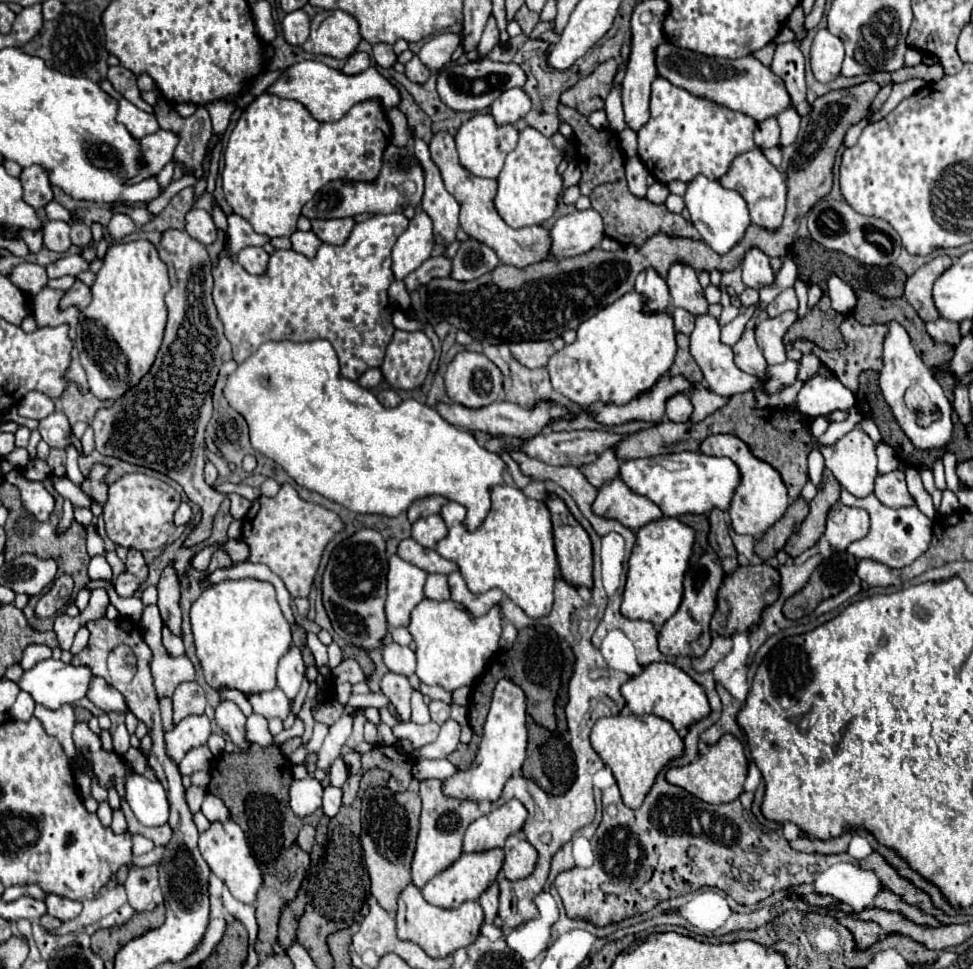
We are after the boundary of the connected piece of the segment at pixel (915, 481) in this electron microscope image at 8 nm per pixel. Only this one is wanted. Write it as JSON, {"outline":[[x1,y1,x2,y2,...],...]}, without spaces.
{"outline":[[912,470,912,482,908,484,908,490,912,492,912,496,914,496,914,502,916,502,918,510,920,510,920,512,924,512,928,518,932,518,932,520,934,520,936,510,934,510,934,504,932,504,930,494,928,494,928,492,924,490,924,486,922,486,922,480,920,480,918,470]]}

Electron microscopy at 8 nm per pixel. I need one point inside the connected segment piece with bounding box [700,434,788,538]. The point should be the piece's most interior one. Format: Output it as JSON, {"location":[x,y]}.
{"location":[761,499]}

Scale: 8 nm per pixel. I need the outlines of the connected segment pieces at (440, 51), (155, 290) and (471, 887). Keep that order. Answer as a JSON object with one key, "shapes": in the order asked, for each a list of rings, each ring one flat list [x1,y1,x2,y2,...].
{"shapes":[[[448,32,448,34,436,36,436,38,428,40,428,42,422,46,418,58,422,60,422,64,424,64,428,70,438,72,438,70,442,70,442,68,450,62,450,56,452,56,452,52,458,48,458,44,460,44,460,38,458,38,456,34,450,34,450,32]],[[136,240,128,244,116,242,108,248,104,266,100,268,98,278,92,286,92,304,80,312,76,338,76,348,80,352,82,366,88,376,90,392,98,400,118,400,118,396,124,396,130,388,134,388,134,384,142,380,142,376,146,376,146,372,150,372,150,364,154,364,156,360,166,326,164,296,168,290,168,268,158,258,154,244,150,244,148,240]],[[500,848,488,850,488,852,476,852,476,854,464,852,456,864,452,864,448,870,444,870,432,878,422,888,422,894,430,904,434,904,438,908,446,908,446,910,458,908,460,904,470,902,470,900,478,900,480,894,486,892,488,886,496,880,498,872,502,870,502,860,504,860,504,852]]]}

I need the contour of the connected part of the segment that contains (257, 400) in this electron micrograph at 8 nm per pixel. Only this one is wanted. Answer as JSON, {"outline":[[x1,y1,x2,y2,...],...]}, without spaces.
{"outline":[[314,340,314,342,304,342,304,344,296,344,296,342,264,342,246,362,242,362,236,372,232,372,228,376,228,382,226,382,226,388,224,388,224,396,228,400,228,404,244,416,244,420,248,422,248,430,250,430,250,444,256,452,264,454,266,458,272,458,278,466,282,466,286,470,286,474,296,480,296,484,312,490,312,492,318,492,322,496,326,496,328,500,334,500,338,504,342,504,344,508,356,512,356,514,380,514,380,516,398,516,402,512,408,510,408,506,420,498,426,498,426,496,444,496,446,500,450,502,458,502,466,508,466,518,464,518,464,526,474,532,482,520,488,516,490,512,490,490,494,486,502,486,506,484,504,478,502,478,502,470,508,470,506,462,500,458,500,454,496,452,490,452,486,450,484,446,480,446,474,438,472,432,468,430,460,430,452,424,448,424,434,408,426,406,426,404,420,404,416,400,404,400,400,406,396,408,384,408,376,396,358,386,358,382,352,382,348,378,342,378,340,376,340,366,338,366,338,358,336,358,336,352,332,348,332,344,328,340]]}

